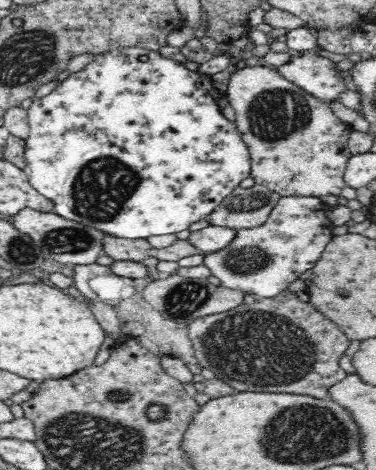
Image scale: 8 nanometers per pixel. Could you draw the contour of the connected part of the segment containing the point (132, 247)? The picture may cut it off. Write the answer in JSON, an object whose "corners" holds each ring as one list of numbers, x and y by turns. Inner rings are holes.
{"corners":[[105,235,102,240,101,248,107,256,114,261,133,261,138,262,147,268,147,276,158,280,157,263,158,260,150,255,151,245,147,239,117,238]]}

